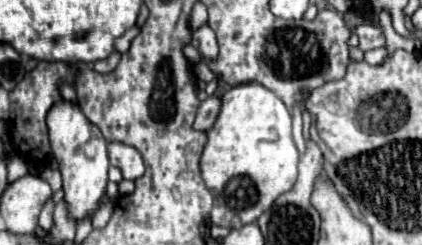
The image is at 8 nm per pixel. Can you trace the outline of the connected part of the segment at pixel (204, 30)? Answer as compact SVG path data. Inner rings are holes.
M208 25L200 27L198 31L194 31L190 43L192 43L192 45L200 51L200 55L202 55L204 59L208 59L208 61L214 61L214 57L218 57L216 35L214 35L214 31L212 31Z

